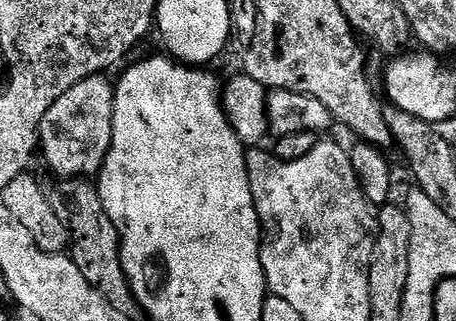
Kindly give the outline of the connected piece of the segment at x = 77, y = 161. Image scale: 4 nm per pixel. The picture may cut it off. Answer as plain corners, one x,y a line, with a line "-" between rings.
98,76
96,78
88,78
79,84
75,84
67,92
63,92
63,96
59,96
59,100
55,100
55,104
51,104
51,108
47,112
47,116
41,122
41,133
39,135
39,154
40,157
45,157
45,162
51,169
57,173
58,179
64,180
67,178
85,178
86,176
100,175
101,166
105,163
107,152
111,148
111,136
113,135
113,95
115,86
112,81
108,82
108,77

